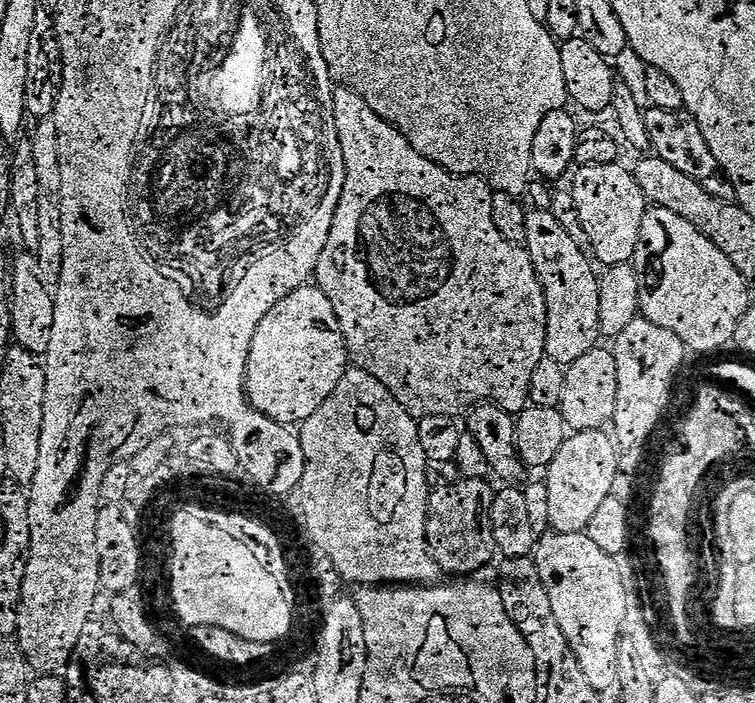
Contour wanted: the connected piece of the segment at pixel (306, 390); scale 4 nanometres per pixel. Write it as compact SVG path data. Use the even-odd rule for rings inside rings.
M319 283L303 284L298 290L286 294L258 322L254 338L244 367L244 400L253 413L269 416L285 422L306 422L338 390L342 378L346 378L349 368L353 367L352 351L348 349L348 335L338 318L338 310Z

